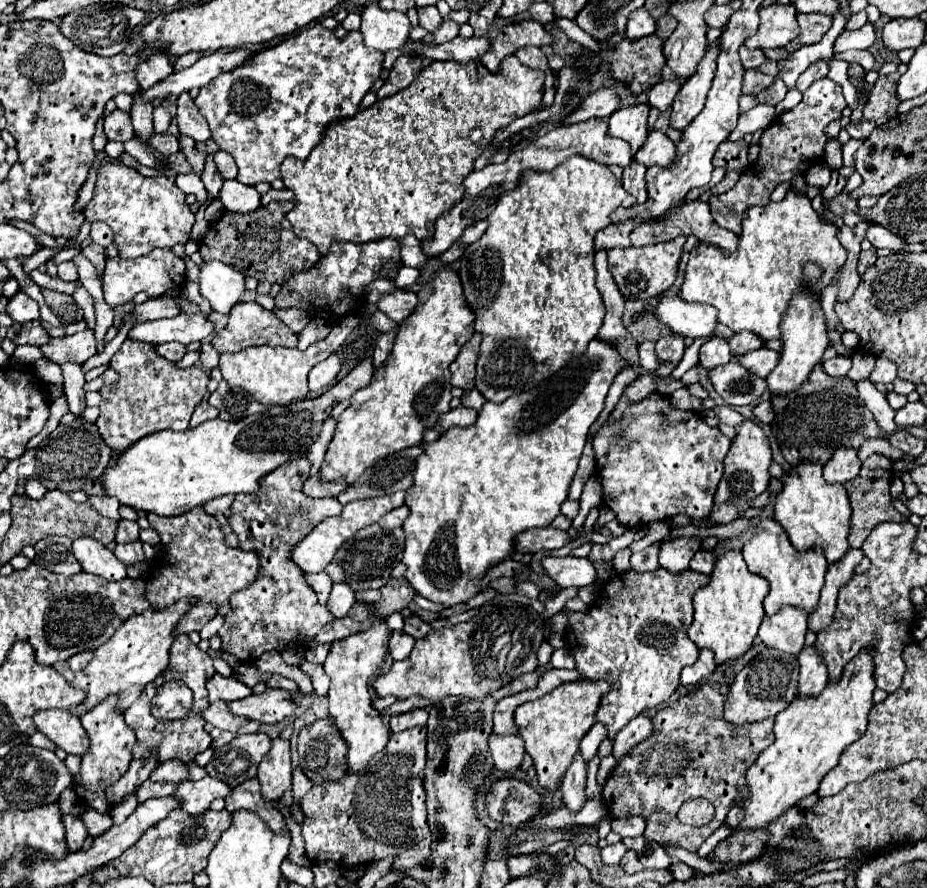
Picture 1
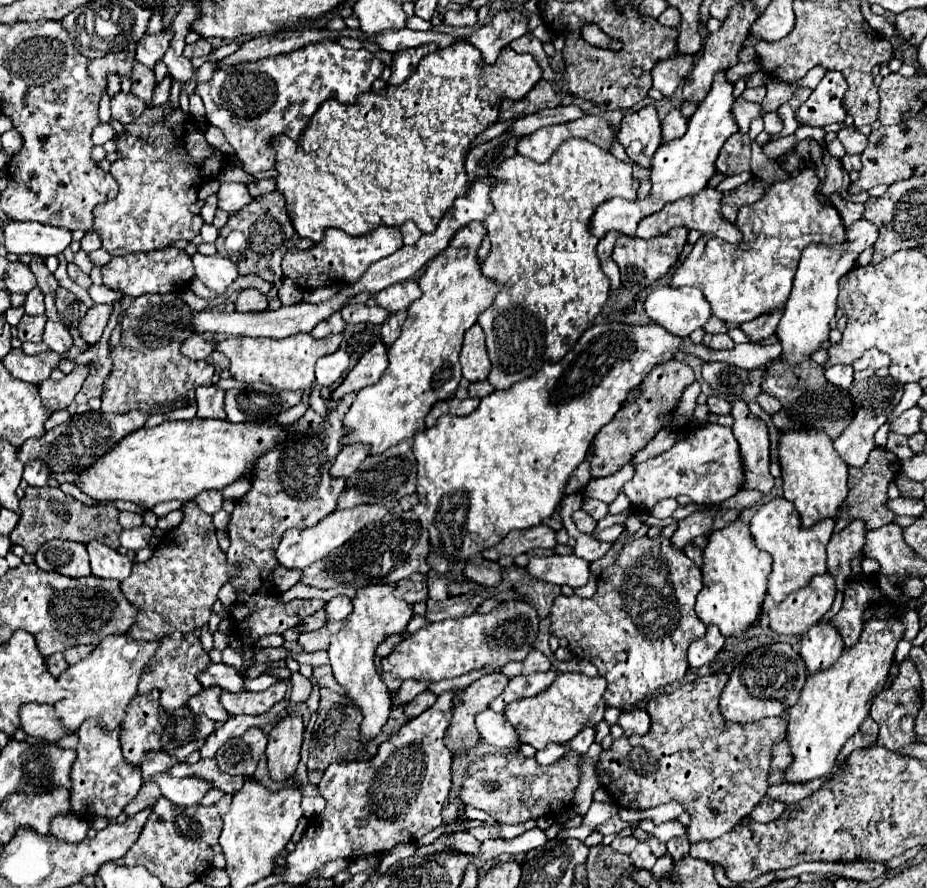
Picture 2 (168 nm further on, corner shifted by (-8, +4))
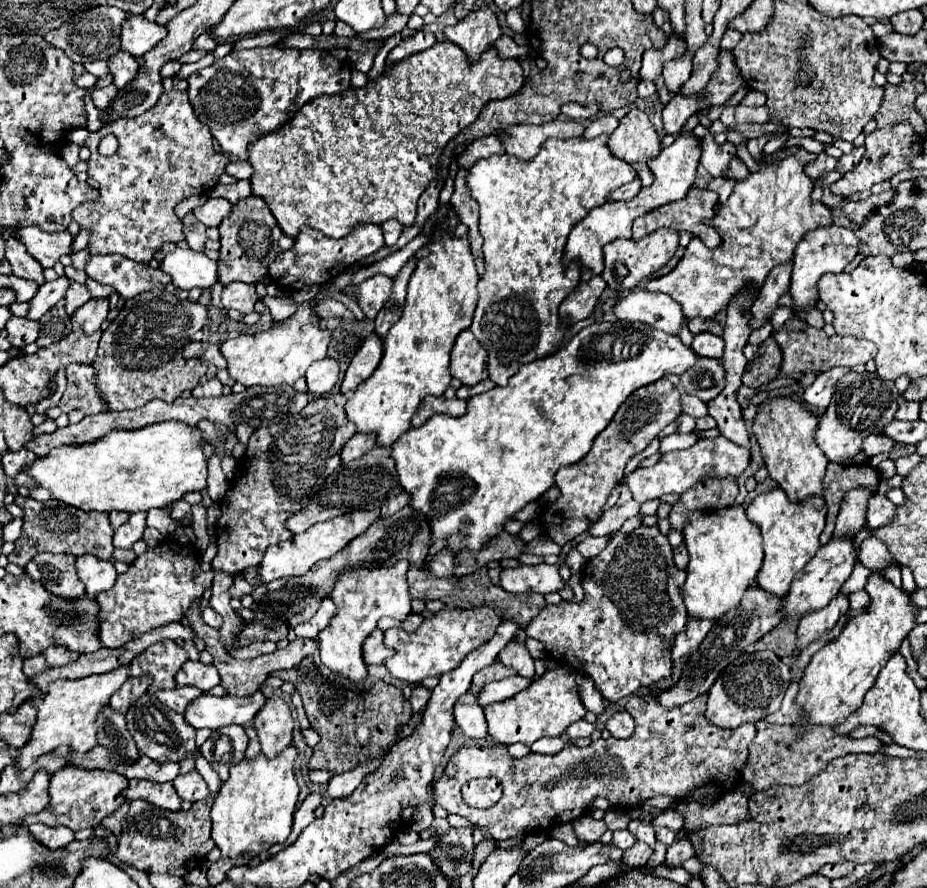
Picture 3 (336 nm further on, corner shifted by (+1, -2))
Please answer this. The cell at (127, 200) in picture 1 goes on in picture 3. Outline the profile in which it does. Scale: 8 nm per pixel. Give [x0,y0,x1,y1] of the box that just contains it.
[73,92,229,262]

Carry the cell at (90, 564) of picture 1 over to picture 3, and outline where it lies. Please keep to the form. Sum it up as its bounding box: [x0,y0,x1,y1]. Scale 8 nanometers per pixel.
[77,554,117,598]

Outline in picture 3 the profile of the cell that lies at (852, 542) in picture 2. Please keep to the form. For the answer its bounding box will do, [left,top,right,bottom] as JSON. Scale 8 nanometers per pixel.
[833,490,871,538]

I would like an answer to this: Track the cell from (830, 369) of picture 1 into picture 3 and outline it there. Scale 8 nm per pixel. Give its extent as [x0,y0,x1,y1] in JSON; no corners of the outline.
[803,368,847,408]

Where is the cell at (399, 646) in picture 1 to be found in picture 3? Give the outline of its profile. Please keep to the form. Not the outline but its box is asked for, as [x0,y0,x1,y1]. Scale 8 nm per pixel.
[363,628,387,664]

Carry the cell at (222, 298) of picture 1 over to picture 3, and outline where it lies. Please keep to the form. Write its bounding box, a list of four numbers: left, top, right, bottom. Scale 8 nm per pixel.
[161,248,217,290]

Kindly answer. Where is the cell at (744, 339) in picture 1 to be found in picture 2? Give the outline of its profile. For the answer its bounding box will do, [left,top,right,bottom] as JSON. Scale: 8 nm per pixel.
[740,312,782,342]

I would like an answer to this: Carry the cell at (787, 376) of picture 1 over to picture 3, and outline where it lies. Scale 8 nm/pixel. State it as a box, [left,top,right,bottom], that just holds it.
[789,224,859,316]

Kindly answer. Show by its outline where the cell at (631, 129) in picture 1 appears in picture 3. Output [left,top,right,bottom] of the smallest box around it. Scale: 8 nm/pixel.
[607,108,661,186]

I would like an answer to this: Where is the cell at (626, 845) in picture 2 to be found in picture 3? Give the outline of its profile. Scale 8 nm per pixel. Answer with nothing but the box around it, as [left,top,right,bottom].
[613,830,635,850]

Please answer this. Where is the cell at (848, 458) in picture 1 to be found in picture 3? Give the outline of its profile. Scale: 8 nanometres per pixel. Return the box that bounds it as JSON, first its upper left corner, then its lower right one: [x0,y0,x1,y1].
[815,374,899,464]

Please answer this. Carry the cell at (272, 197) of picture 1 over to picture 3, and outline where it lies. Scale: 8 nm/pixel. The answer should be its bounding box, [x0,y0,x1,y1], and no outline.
[209,180,251,204]

